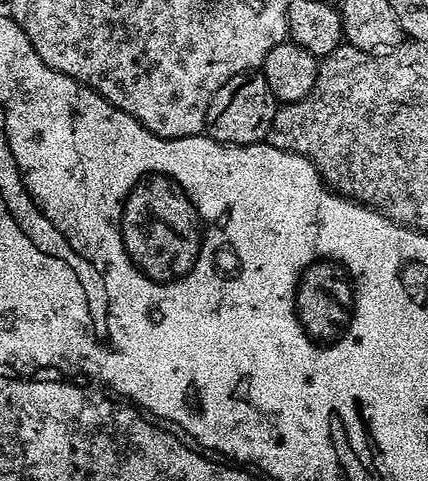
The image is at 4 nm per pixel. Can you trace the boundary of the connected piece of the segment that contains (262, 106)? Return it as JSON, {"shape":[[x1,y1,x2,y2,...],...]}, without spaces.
{"shape":[[260,71,235,74,235,78,231,78,231,82,223,82,223,86,219,86,219,94,211,98,204,135,210,136,220,144,262,143,275,122,278,107,279,102,275,94,271,94,271,86]]}

